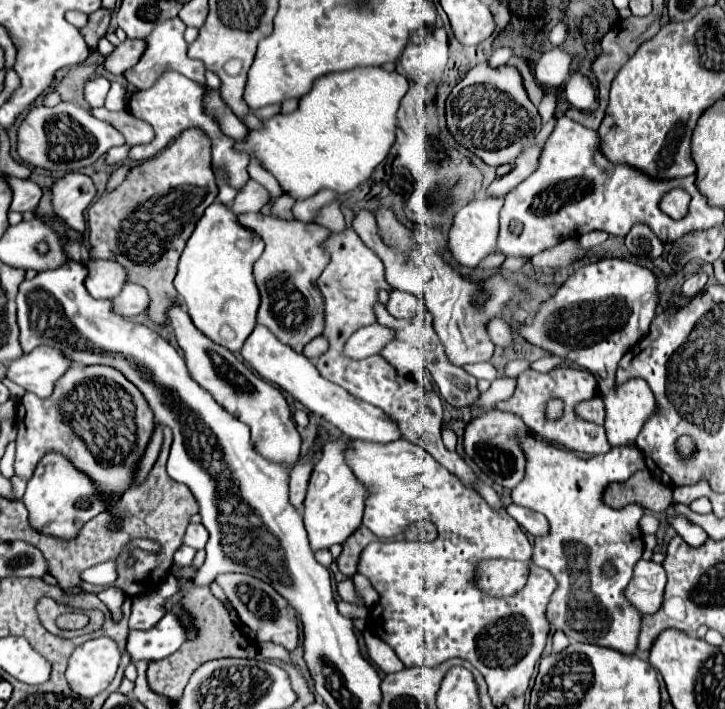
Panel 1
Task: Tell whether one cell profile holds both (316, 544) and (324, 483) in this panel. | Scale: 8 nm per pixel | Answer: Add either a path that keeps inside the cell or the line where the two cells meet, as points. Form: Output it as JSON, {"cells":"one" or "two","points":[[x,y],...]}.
{"cells":"one","points":[[312,512]]}

